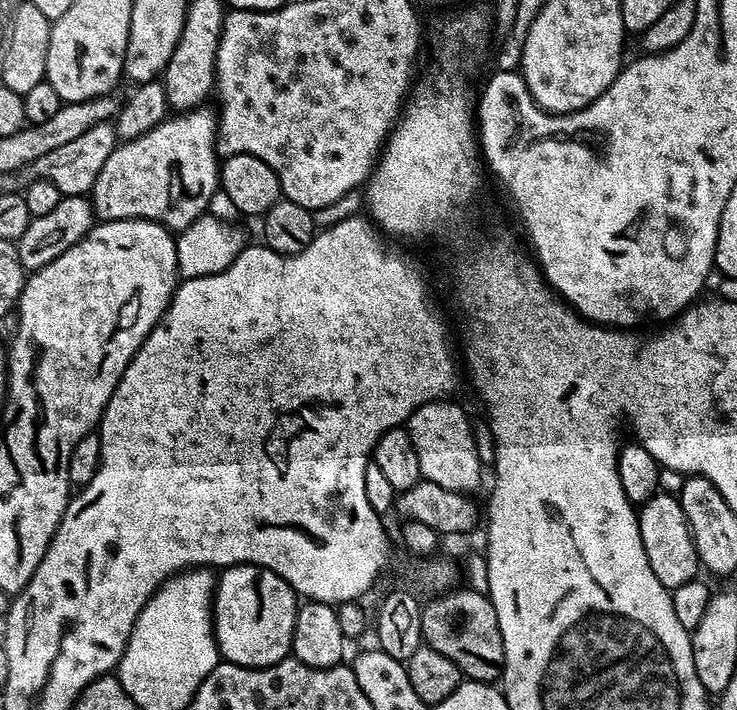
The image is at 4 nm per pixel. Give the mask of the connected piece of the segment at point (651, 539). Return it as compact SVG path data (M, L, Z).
M675 495L651 496L646 503L639 505L638 515L642 550L646 550L646 558L650 562L650 570L654 570L654 578L658 578L658 582L662 582L662 586L670 590L678 586L686 586L686 582L697 579L701 571L700 559L679 499Z

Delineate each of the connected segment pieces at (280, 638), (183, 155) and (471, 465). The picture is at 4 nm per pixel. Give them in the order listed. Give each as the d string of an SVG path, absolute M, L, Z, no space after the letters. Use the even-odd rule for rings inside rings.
M234 564L223 569L224 573L219 573L216 581L216 591L212 593L212 632L216 635L216 645L220 651L221 661L237 664L243 668L265 668L274 666L278 662L289 659L292 650L292 639L294 638L294 622L296 621L296 609L298 607L298 597L296 592L278 574L266 570L257 564Z
M208 106L169 115L154 130L127 142L117 143L106 158L94 182L90 199L97 221L153 220L163 228L179 234L195 220L209 211L220 182L220 164L216 150L216 122L218 116Z
M441 398L418 406L418 410L414 410L412 417L406 421L406 427L410 442L414 442L414 450L418 453L421 477L438 482L438 486L446 486L446 490L472 494L482 477L478 450L474 446L472 420L458 405L450 403L449 399Z

